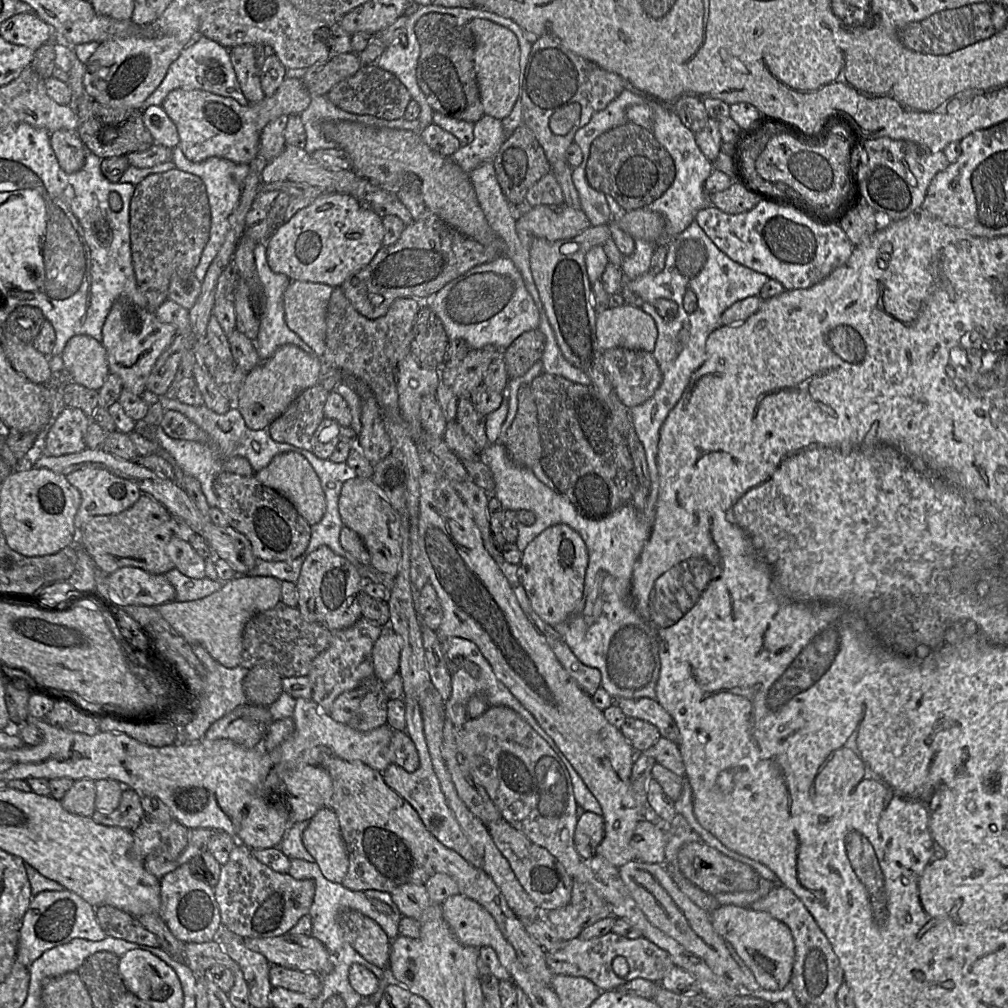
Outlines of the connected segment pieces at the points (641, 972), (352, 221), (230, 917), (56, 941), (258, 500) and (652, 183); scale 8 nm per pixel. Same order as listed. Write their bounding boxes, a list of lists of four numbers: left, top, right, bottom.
[[546,933,675,991],[267,193,382,286],[213,845,315,938],[17,891,107,968],[213,471,311,561],[585,122,676,211]]

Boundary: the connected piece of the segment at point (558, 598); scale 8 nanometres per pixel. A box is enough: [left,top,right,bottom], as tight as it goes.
[519,524,588,626]

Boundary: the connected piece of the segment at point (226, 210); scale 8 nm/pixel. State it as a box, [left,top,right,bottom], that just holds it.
[171,146,250,282]

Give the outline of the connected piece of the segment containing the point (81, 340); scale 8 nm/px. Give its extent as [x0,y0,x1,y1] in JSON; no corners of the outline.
[60,336,110,391]

